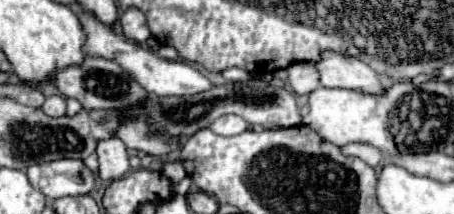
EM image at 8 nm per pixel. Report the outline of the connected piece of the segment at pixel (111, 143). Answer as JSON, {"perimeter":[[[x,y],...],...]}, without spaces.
{"perimeter":[[[119,137],[99,141],[97,155],[99,155],[99,175],[101,175],[101,179],[113,181],[113,179],[123,177],[131,169],[127,147],[125,147],[125,143],[121,143]]]}

